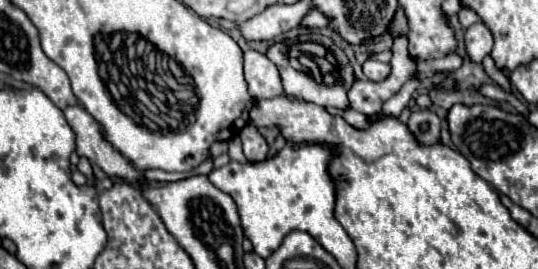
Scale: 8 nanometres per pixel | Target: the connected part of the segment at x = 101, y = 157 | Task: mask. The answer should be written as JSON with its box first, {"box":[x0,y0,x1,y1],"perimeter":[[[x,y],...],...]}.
{"box":[63,106,143,184],"perimeter":[[[67,106],[63,110],[69,126],[73,128],[77,136],[77,154],[89,158],[93,164],[97,164],[103,172],[109,176],[123,176],[129,180],[129,184],[135,184],[143,178],[141,172],[137,172],[103,136],[101,126],[97,120],[81,106]]]}

